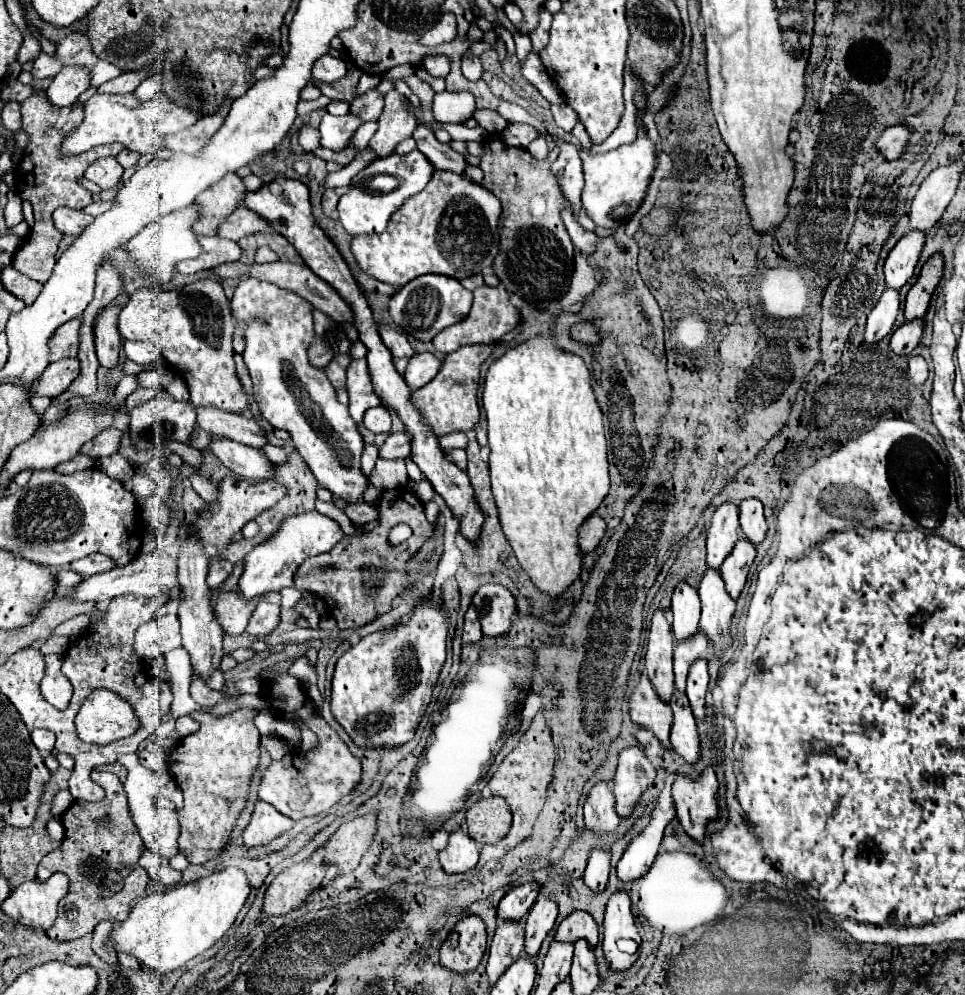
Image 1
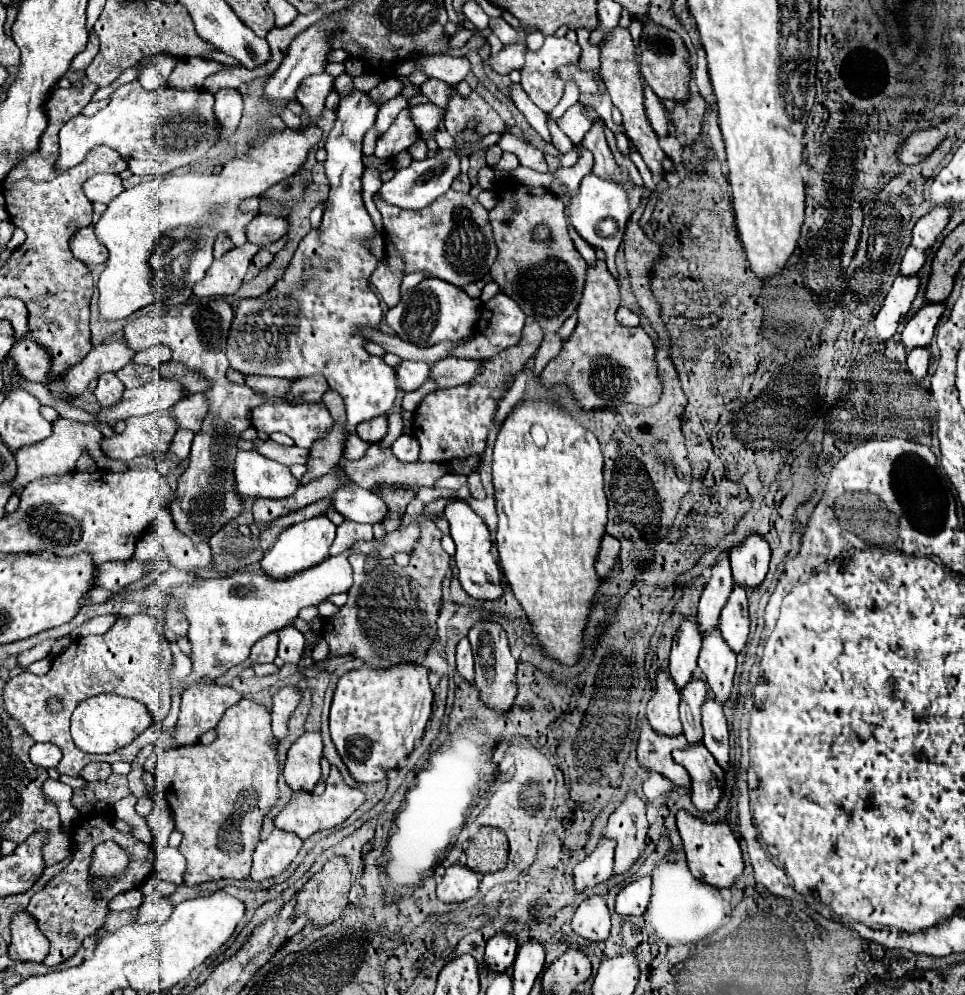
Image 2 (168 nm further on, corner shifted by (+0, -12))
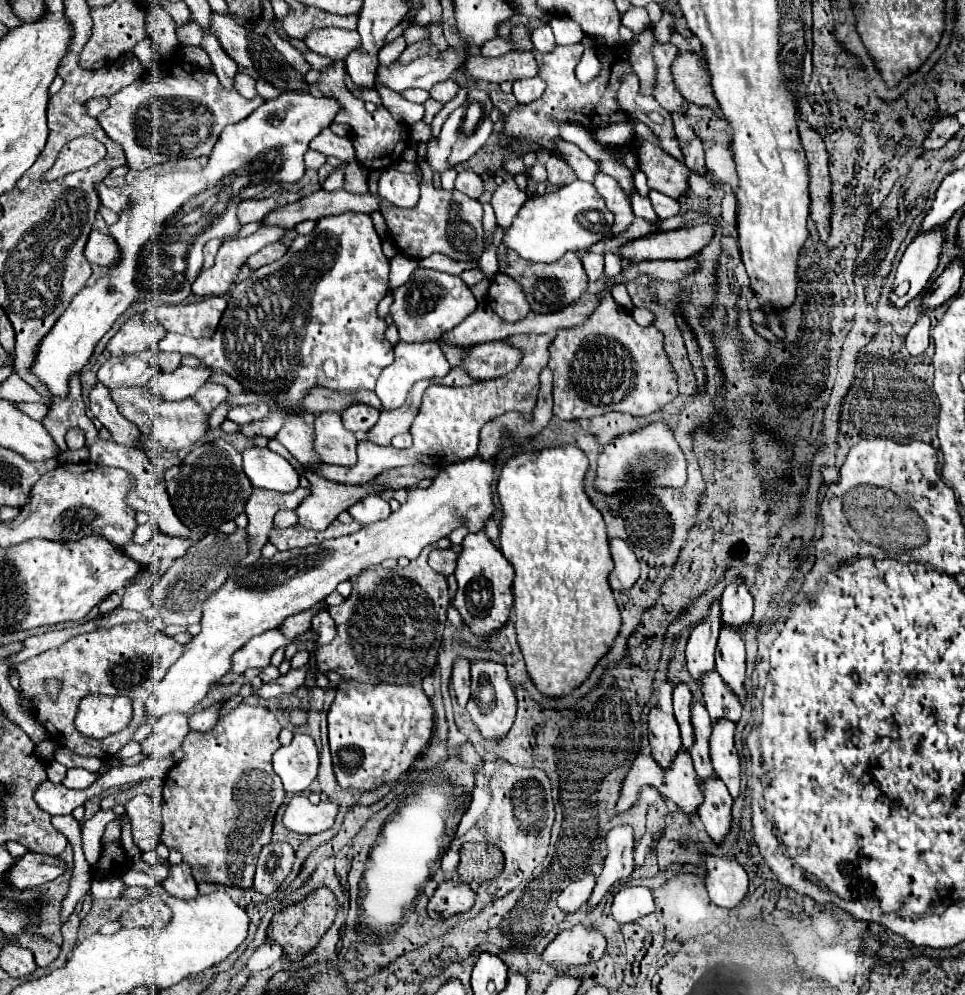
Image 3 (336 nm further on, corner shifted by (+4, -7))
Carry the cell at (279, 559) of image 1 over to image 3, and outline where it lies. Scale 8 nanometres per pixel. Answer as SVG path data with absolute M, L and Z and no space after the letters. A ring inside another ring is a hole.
M275 438L269 440L267 447L292 464L292 466L298 471L298 474L306 477L310 483L312 483L312 491L310 491L310 495L300 503L300 507L296 509L296 513L298 513L298 517L300 517L300 525L304 525L306 529L314 529L314 531L324 531L336 517L338 517L338 513L342 513L342 511L346 511L350 505L354 505L356 501L360 501L360 499L364 499L366 495L370 495L370 493L380 493L380 491L386 491L388 487L384 485L384 483L378 483L376 479L370 479L370 481L366 481L366 483L358 483L358 485L346 485L346 483L338 483L338 481L330 481L330 479L324 479L324 477L320 477L320 475L316 475L313 473L306 473L302 471L302 467L300 464L292 457L290 452L281 445Z

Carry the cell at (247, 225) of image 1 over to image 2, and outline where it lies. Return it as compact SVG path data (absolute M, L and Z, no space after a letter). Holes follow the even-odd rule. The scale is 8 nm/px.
M258 214L246 226L248 242L264 248L276 240L280 240L288 230L288 220L280 214Z

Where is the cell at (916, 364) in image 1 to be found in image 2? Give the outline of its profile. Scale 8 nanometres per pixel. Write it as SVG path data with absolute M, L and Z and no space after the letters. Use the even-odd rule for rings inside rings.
M916 348L908 354L908 368L910 374L920 382L924 380L926 372L928 372L928 360L930 360L930 352L926 348Z

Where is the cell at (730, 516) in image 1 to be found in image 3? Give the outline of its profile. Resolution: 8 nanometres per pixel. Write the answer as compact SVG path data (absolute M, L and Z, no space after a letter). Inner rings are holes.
M714 601L710 615L692 629L686 645L686 669L694 681L714 671L714 651L720 633L720 603Z

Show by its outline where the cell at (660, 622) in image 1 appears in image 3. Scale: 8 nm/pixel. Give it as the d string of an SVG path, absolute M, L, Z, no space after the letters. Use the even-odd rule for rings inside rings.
M654 707L648 715L648 733L650 733L650 747L654 761L662 769L670 769L674 757L682 747L680 729L676 725L674 715L666 715L658 707Z

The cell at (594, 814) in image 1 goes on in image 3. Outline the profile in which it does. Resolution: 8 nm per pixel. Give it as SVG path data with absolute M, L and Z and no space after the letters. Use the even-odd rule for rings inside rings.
M588 875L584 877L582 881L574 881L570 883L558 897L558 907L564 911L564 913L574 913L578 911L590 897L592 889L596 885L596 877L594 875Z

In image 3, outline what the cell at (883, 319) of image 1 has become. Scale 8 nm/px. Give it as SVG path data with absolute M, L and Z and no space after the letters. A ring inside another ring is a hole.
M934 227L918 235L906 249L898 269L890 301L894 307L904 307L910 299L926 289L928 279L938 267L946 243L946 229Z

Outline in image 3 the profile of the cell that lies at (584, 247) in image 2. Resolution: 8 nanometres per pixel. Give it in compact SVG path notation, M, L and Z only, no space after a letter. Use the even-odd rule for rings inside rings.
M586 251L582 257L582 265L584 265L590 281L596 281L604 275L604 255L596 255L596 253Z

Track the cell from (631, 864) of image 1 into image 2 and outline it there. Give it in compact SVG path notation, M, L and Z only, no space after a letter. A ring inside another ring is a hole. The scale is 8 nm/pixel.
M650 876L628 882L616 896L618 914L642 914L650 902Z

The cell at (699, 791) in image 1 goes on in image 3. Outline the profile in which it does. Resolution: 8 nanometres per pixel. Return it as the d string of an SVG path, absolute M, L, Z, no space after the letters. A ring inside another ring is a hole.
M704 855L706 879L710 899L724 909L734 909L748 893L748 875L734 857Z

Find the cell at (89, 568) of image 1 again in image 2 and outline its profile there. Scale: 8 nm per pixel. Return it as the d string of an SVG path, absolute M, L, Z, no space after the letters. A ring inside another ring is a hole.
M134 558L128 562L108 562L96 566L94 574L94 586L102 586L106 590L114 590L114 586L128 586L140 578L144 578L146 566Z

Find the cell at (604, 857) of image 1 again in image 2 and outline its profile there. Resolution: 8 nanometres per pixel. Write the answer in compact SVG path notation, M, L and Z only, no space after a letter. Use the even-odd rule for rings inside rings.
M588 896L574 914L574 932L588 940L606 940L610 934L610 912L604 896Z

